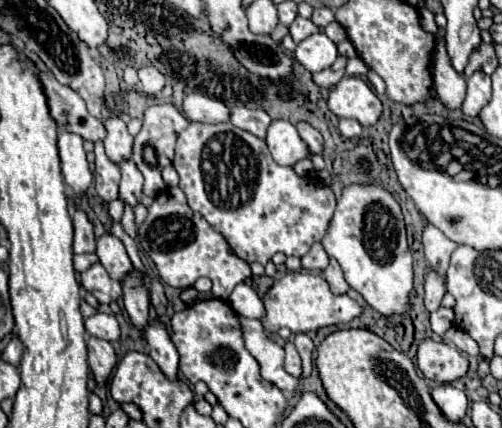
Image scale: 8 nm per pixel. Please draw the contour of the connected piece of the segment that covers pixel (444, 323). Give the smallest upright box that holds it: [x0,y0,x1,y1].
[430,308,454,336]

